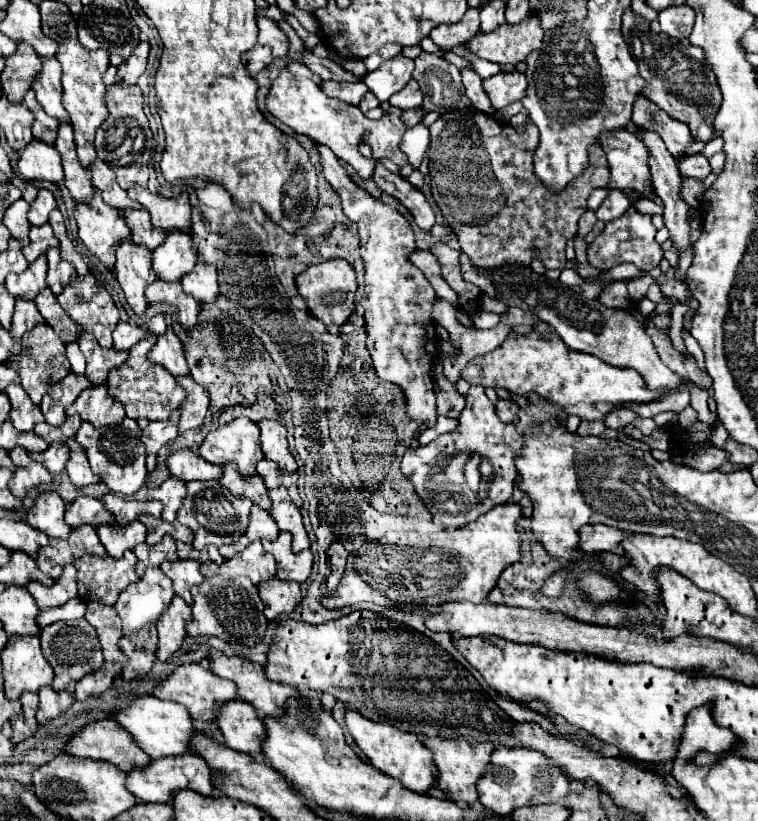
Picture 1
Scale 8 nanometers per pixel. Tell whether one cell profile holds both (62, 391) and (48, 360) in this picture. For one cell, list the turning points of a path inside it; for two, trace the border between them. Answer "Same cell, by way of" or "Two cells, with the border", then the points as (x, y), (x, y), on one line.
Two cells, with the border (40, 405), (45, 392), (53, 384), (61, 382), (71, 372)

